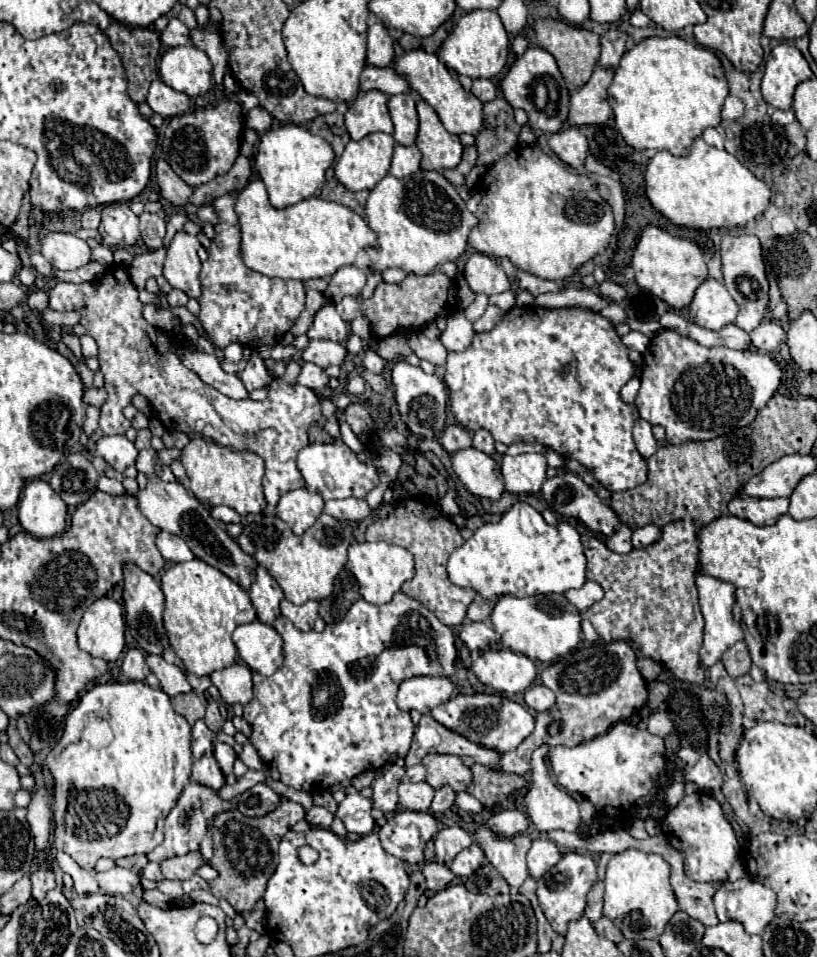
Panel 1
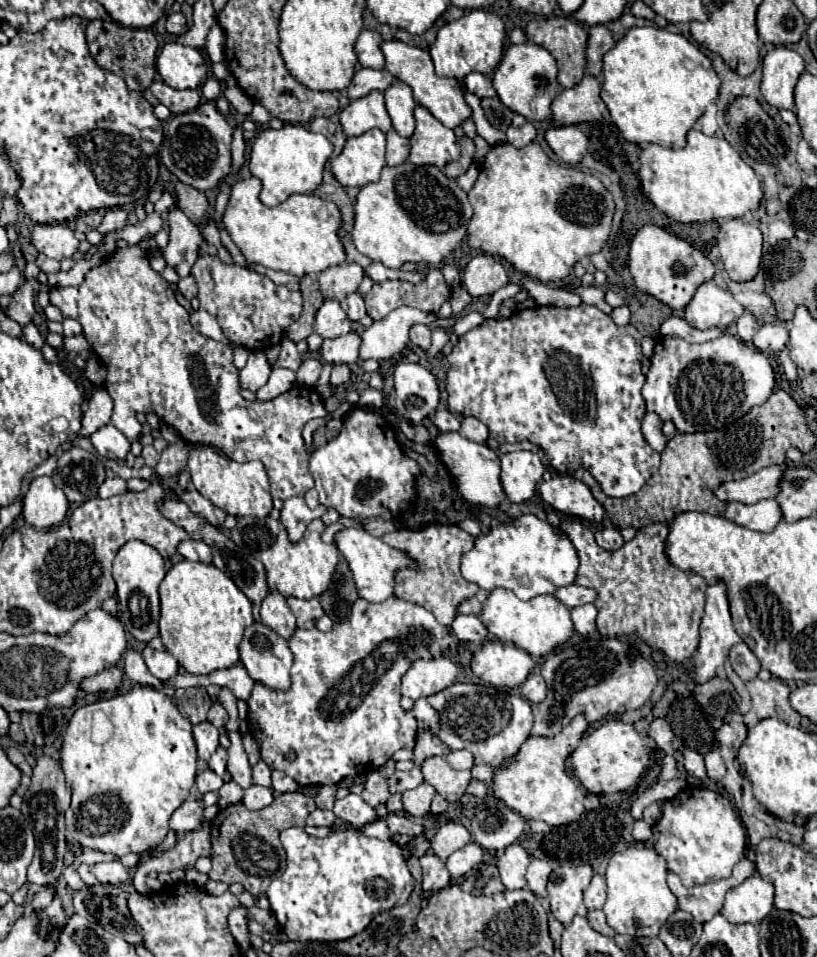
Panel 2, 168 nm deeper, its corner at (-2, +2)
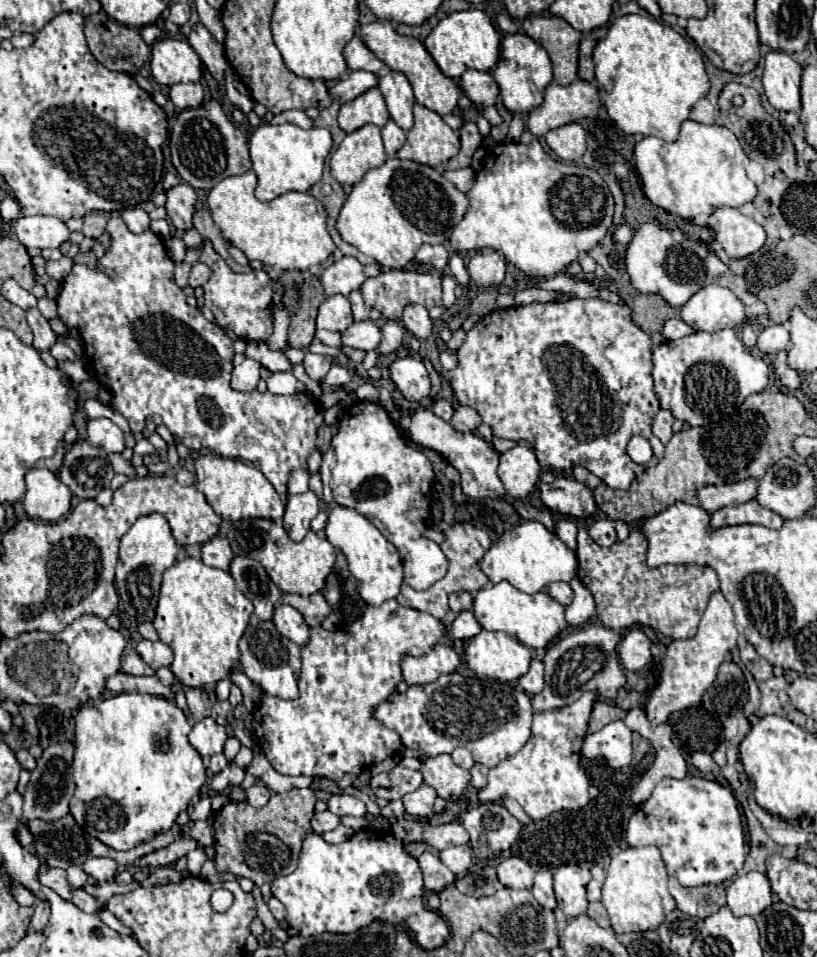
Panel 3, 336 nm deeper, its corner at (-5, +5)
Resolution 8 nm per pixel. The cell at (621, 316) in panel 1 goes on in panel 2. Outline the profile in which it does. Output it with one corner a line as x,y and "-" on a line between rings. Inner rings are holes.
579,286
579,288
575,290
575,294
579,294
585,304
597,306
599,310
603,310
603,312
607,312
607,314
611,312
611,306
605,302
605,290
603,290
603,288
599,288
599,286
589,286
589,288

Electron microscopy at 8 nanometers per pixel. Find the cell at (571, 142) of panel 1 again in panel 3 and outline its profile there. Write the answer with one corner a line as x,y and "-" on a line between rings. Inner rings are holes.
568,123
546,133
548,147
564,161
578,161
586,153
586,131
578,123

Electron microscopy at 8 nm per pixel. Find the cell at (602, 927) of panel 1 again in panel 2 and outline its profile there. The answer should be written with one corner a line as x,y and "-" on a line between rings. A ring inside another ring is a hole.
589,910
587,920
589,920
591,928
593,928
593,930
597,930
599,934
609,936
609,938
613,938
613,936
615,936
615,932
613,932
613,930
607,926
607,922
605,922
605,914
603,914
603,910

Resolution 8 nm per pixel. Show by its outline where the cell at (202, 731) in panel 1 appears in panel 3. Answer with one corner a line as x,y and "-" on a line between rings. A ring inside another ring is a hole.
206,717
194,725
188,739
190,739
190,745
202,755
202,759
208,761
212,755
222,753
228,735
222,725
218,725
212,717

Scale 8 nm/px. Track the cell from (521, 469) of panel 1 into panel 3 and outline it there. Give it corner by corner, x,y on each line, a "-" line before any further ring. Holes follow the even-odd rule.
514,447
502,453
498,477
510,497
524,499
526,495
530,495
540,477
540,463
534,451
528,447

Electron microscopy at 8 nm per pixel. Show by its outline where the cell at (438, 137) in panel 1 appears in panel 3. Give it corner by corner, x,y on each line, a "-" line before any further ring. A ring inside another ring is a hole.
414,105
414,127
406,135
398,159
410,159
422,165
438,167
458,155
460,137
444,123
444,119
422,105

